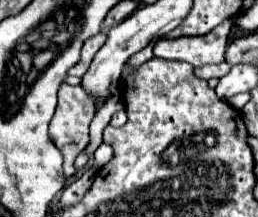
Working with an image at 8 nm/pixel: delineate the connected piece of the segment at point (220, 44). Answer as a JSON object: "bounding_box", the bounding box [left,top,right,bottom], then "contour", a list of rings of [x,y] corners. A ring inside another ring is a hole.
{"bounding_box":[154,18,234,67],"contour":[[[234,18],[222,21],[216,29],[200,37],[158,39],[154,45],[154,55],[162,59],[186,61],[192,67],[222,63],[232,27],[234,27]]]}

